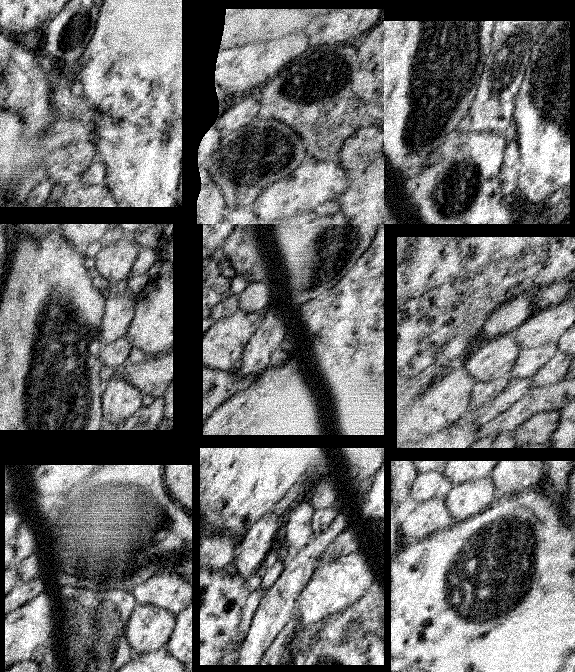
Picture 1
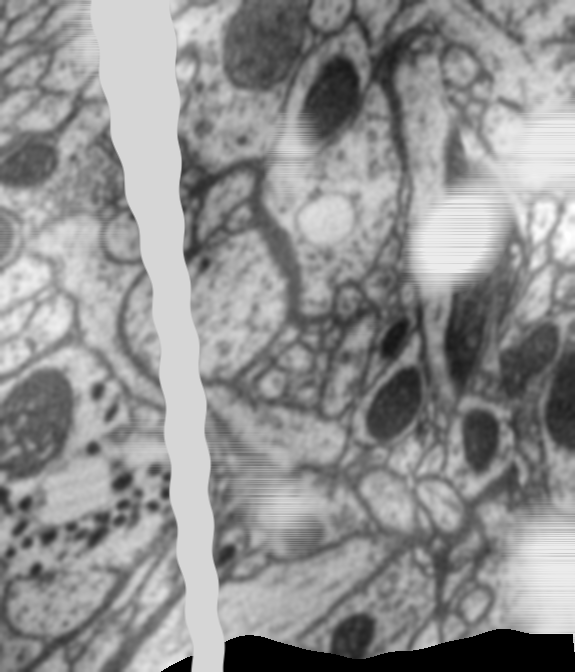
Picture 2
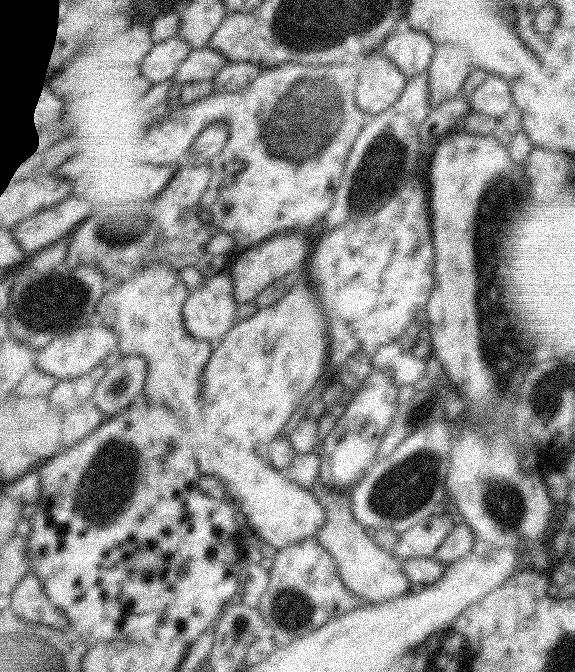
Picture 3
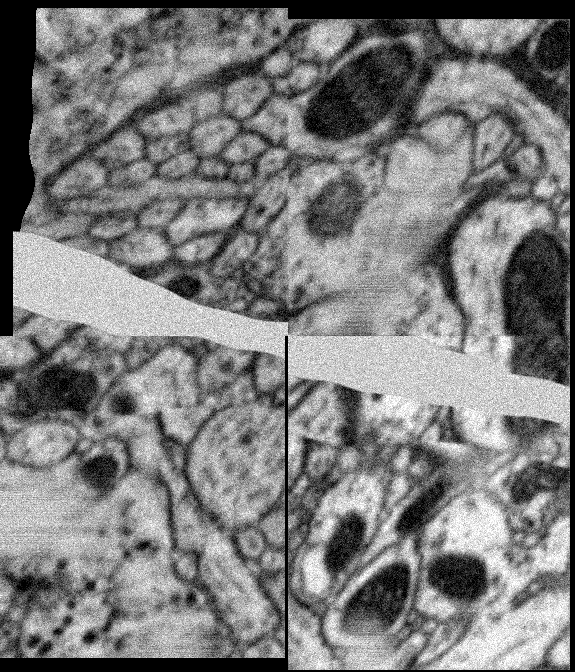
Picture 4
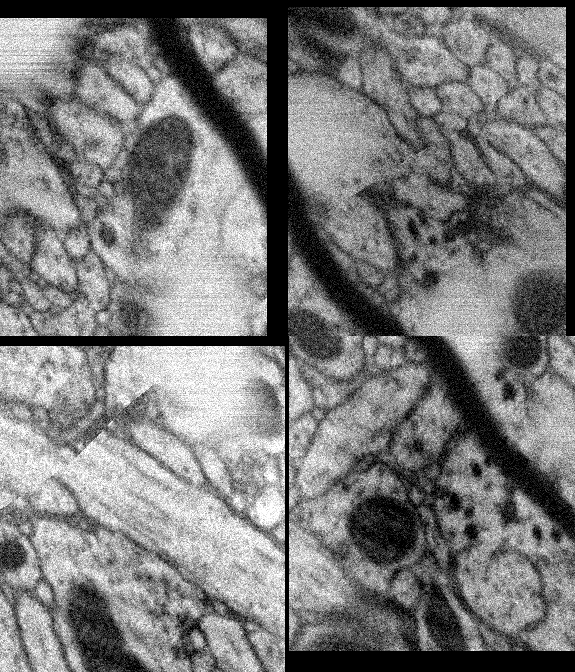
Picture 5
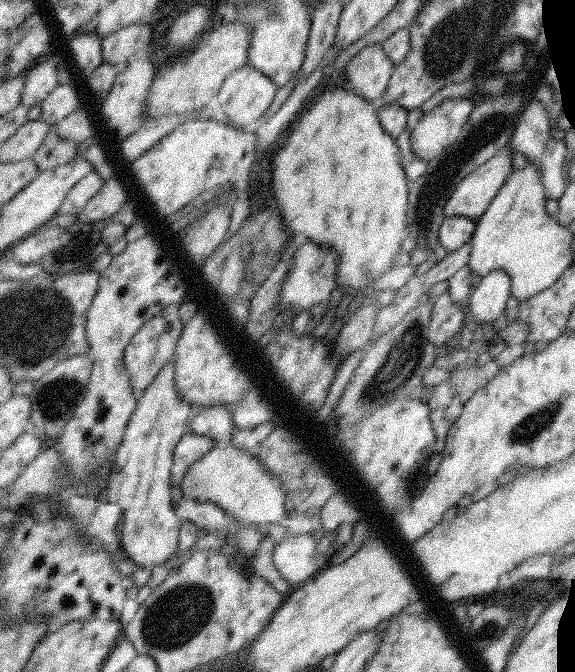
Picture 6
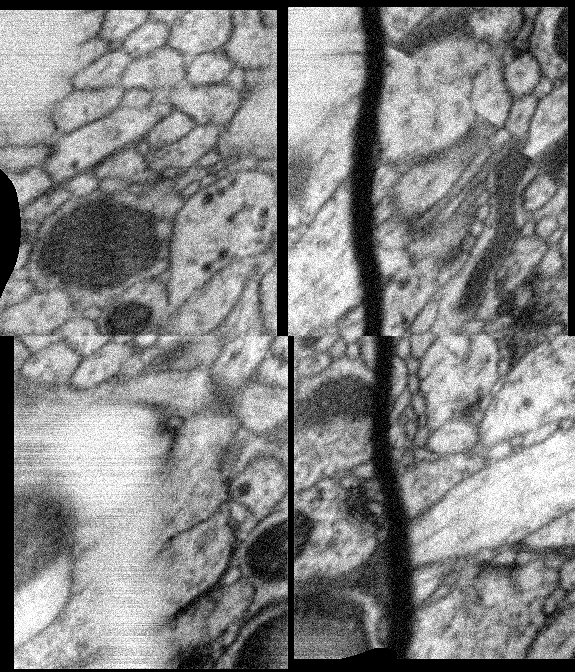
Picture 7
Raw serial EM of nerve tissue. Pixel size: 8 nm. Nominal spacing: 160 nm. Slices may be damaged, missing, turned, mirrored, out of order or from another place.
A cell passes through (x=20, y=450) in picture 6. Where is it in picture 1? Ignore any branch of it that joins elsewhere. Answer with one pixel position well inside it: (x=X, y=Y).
(x=466, y=498)

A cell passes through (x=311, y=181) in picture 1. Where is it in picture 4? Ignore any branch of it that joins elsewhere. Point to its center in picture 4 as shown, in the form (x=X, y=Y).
(x=41, y=444)

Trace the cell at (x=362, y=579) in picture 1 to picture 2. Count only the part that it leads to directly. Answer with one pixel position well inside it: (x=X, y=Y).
(x=292, y=438)

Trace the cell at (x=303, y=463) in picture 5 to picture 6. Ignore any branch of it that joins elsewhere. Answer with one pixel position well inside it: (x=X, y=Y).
(x=222, y=476)

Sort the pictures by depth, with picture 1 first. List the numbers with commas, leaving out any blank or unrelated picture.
1, 2, 3, 4, 5, 6, 7

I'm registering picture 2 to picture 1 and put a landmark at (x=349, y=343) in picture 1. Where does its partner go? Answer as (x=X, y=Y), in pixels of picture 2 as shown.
(x=357, y=206)

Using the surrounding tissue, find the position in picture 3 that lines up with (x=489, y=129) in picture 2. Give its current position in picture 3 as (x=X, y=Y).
(x=519, y=177)

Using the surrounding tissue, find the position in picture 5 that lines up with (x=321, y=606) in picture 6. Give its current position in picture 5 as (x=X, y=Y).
(x=240, y=551)

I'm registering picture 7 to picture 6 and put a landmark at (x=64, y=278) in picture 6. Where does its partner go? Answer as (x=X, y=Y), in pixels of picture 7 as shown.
(x=144, y=214)

